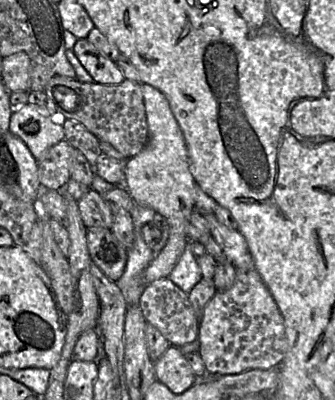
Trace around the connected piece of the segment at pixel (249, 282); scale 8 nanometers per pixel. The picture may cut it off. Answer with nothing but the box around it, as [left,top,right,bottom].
[197,269,287,374]

